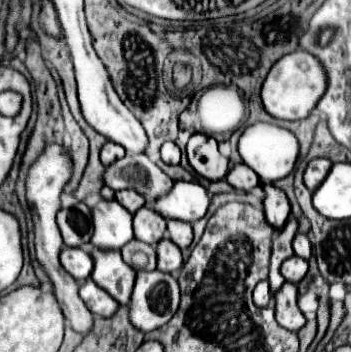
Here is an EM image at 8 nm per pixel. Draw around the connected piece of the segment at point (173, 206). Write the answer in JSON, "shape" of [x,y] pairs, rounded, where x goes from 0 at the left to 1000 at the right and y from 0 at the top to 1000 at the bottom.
{"shape":[[[499,514],[493,537],[453,560],[430,588],[470,622],[516,622],[550,634],[590,605],[595,577],[601,560],[578,526],[556,514]]]}

